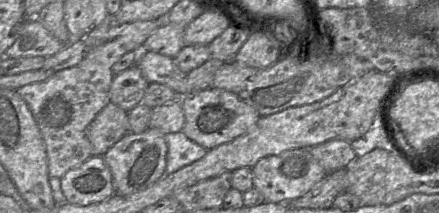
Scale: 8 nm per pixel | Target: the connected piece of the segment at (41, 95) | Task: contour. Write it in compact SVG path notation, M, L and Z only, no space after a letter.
M113 17L108 18L91 30L83 39L87 54L76 66L55 72L43 82L24 85L16 92L27 103L45 143L47 168L50 177L61 178L71 168L85 162L92 156L91 144L86 137L86 129L96 115L110 102L110 88L114 78L112 66L127 52L140 52L146 39L161 22L146 20L124 24L114 24Z

